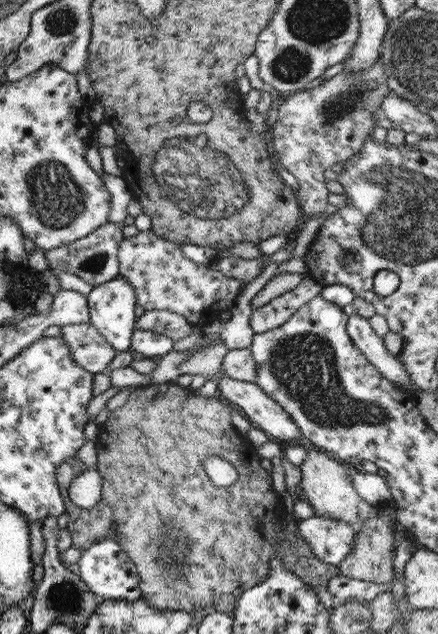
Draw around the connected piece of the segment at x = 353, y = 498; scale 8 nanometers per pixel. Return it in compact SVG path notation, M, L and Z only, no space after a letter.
M317 448L306 452L303 461L298 465L300 473L299 495L311 506L313 516L330 517L357 526L374 512L374 507L359 497L348 476L351 471L343 464L327 453L319 452Z

